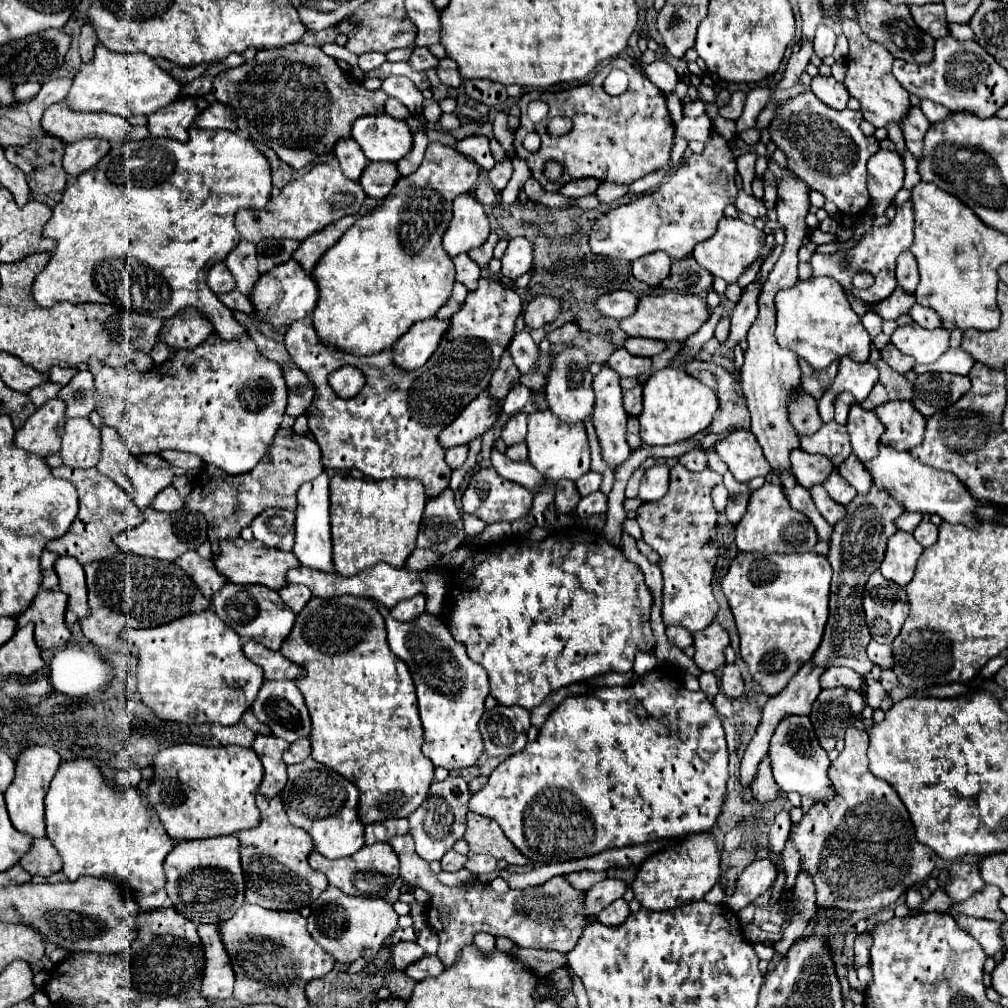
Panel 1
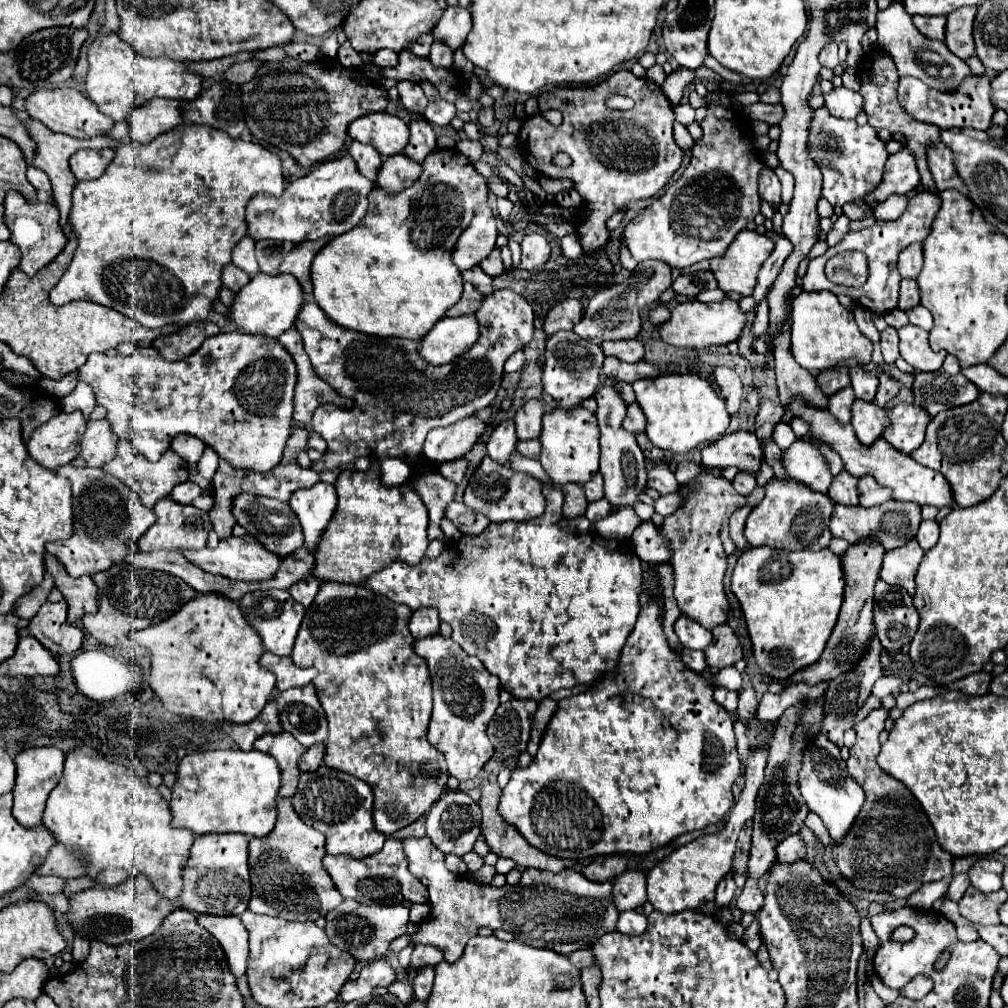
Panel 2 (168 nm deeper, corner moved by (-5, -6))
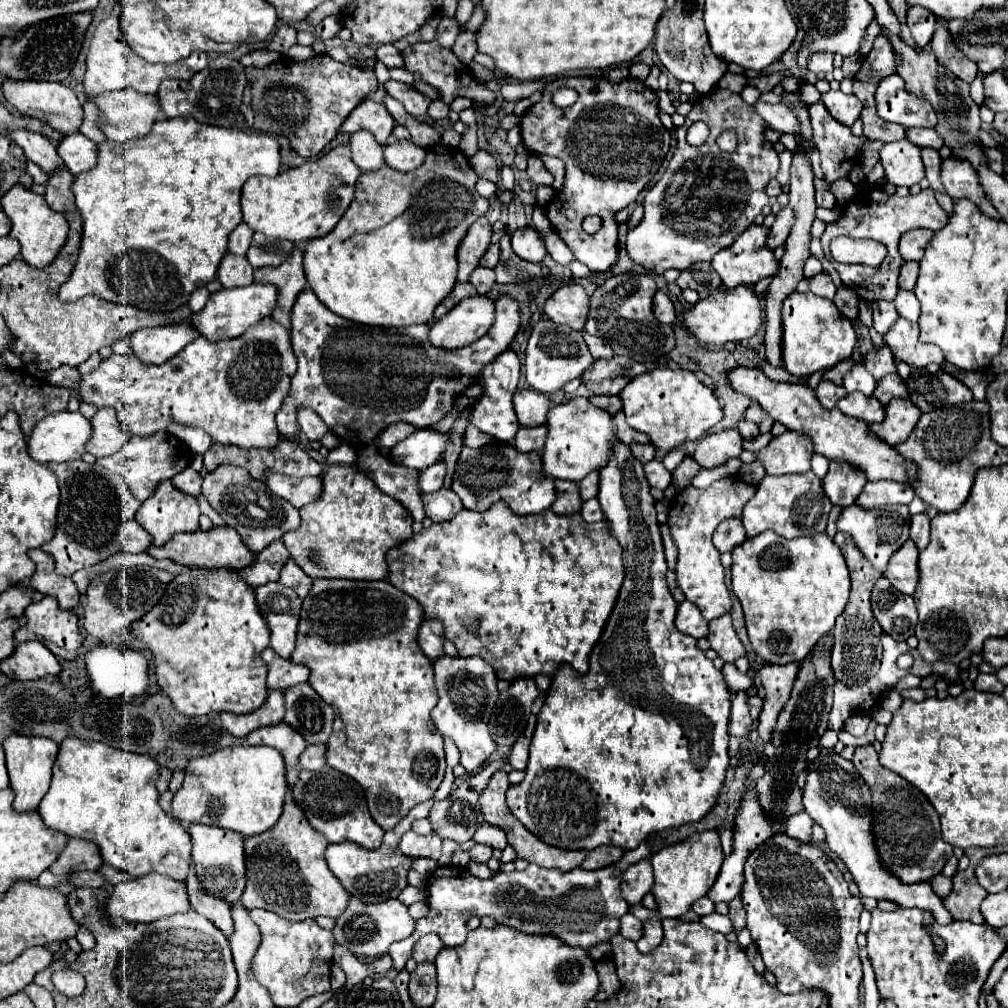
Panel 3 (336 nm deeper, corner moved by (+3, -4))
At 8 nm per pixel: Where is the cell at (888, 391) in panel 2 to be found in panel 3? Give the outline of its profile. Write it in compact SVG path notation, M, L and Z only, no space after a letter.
M872 345L872 349L866 353L866 369L874 375L876 381L880 381L884 377L884 373L894 373L896 365L894 365L894 355L890 353L888 345Z

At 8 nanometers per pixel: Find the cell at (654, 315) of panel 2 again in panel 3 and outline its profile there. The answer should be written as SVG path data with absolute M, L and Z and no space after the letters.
M658 291L654 297L654 313L660 323L674 323L676 321L676 307L668 293Z

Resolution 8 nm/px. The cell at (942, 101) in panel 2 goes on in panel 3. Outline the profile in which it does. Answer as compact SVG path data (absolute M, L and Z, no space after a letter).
M890 75L878 83L876 109L884 121L904 127L936 127L936 113L928 101L916 99L904 87L902 77Z

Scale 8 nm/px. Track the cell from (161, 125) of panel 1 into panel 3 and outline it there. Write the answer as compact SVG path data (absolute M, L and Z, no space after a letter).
M134 89L110 91L90 99L100 109L102 133L118 143L144 137L152 123L160 119L160 107L154 95L144 95Z

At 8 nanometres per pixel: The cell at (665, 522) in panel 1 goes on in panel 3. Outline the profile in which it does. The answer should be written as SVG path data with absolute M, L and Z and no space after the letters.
M728 477L714 481L708 489L688 487L682 491L680 497L674 499L668 525L672 529L674 543L678 547L678 565L676 565L678 585L684 591L686 599L690 599L700 607L706 621L716 619L732 609L732 599L724 581L720 553L712 543L714 529L728 515L742 515L744 505L754 497L754 493L756 493L756 485L746 483L740 477Z

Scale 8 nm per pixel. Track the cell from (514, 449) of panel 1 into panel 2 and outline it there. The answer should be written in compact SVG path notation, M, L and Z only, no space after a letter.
M530 439L530 441L518 441L518 443L516 443L516 451L518 451L520 455L528 457L528 459L538 459L540 449L542 449L542 447L540 447L538 439Z

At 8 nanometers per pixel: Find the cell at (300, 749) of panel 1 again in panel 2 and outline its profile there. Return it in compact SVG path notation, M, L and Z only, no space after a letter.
M314 745L302 753L298 767L300 771L316 771L322 765L322 759L324 759L324 745Z

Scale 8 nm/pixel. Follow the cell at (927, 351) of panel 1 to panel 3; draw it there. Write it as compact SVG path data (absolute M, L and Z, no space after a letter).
M900 317L890 327L890 333L886 333L884 343L892 349L894 357L898 357L900 361L904 361L912 367L926 367L928 363L942 365L942 361L944 361L942 351L936 345L920 343L918 335L920 335L918 323L912 323L912 321L906 321Z

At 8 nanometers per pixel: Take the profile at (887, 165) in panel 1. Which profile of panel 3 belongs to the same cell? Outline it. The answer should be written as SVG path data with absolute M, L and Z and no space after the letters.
M908 139L886 143L880 151L880 163L886 171L888 183L896 187L912 187L924 179L922 149Z

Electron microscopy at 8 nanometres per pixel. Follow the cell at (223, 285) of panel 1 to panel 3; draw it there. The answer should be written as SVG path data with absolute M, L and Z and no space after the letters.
M226 253L220 261L220 267L218 267L218 273L216 273L216 279L228 287L228 289L234 289L234 287L244 287L244 285L250 285L254 281L254 269L252 265L246 261L246 257L236 257L234 253Z

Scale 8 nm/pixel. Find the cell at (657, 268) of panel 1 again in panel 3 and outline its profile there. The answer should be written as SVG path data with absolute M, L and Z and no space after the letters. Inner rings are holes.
M624 273L606 279L590 299L590 315L584 331L608 341L616 355L630 357L638 363L654 363L666 357L674 349L676 339L674 327L662 325L654 317L652 299L656 291L656 281L646 273ZM620 317L626 321L620 321Z

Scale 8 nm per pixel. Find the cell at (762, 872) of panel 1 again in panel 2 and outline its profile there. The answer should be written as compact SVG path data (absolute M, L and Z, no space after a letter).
M790 835L778 845L776 861L778 863L796 863L804 855L806 855L806 845L802 843L802 839L798 835Z

